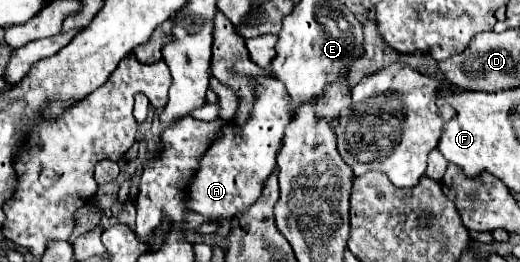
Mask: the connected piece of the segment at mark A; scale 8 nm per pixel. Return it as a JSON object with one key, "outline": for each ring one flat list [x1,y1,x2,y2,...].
{"outline":[[258,77,256,103,246,125,242,129,226,125,220,137,204,153,202,165,188,189,190,211,196,211,206,219,226,219,234,217,238,211,246,211,258,199,262,183,276,167,276,155,282,147,282,131,290,119,292,115,284,85,274,77]]}

